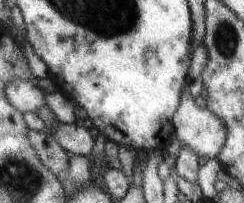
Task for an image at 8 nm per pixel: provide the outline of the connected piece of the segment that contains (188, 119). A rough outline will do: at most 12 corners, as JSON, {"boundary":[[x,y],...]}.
{"boundary":[[181,96],[173,134],[197,158],[216,158],[226,126]]}

